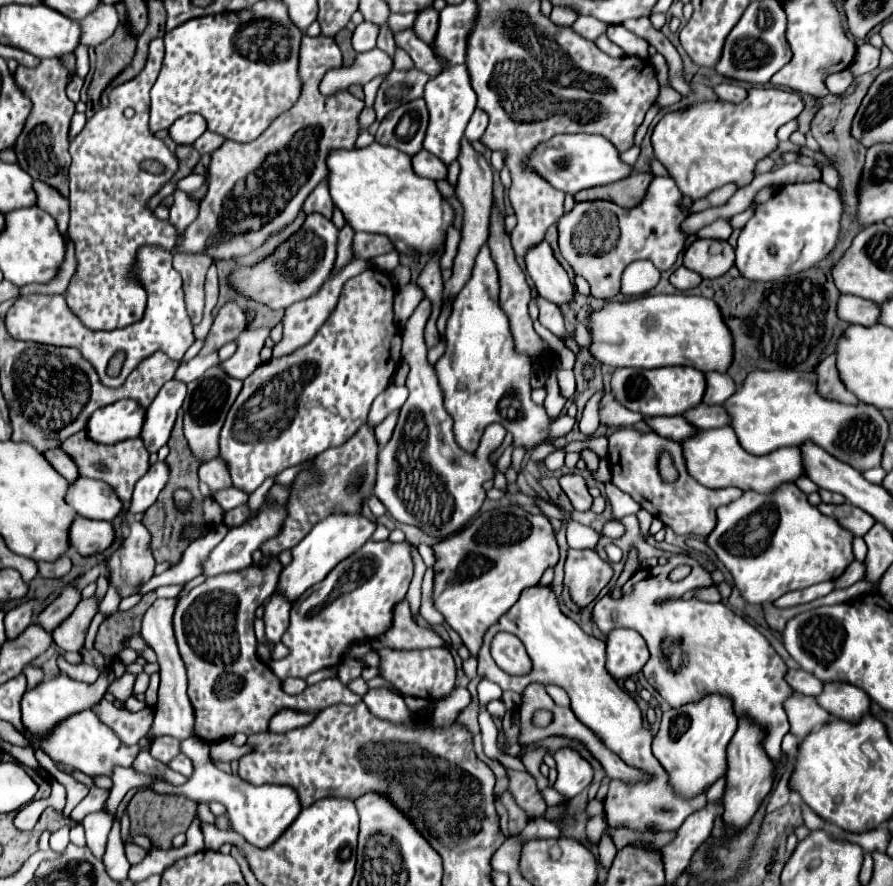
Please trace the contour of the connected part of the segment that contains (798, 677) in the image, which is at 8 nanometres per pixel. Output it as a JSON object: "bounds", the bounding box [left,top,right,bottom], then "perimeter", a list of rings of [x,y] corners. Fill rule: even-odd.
{"bounds":[785,670,821,696],"perimeter":[[[787,670],[785,674],[787,684],[805,696],[817,696],[817,692],[821,692],[821,680],[817,680],[813,674],[805,672],[805,670]]]}

